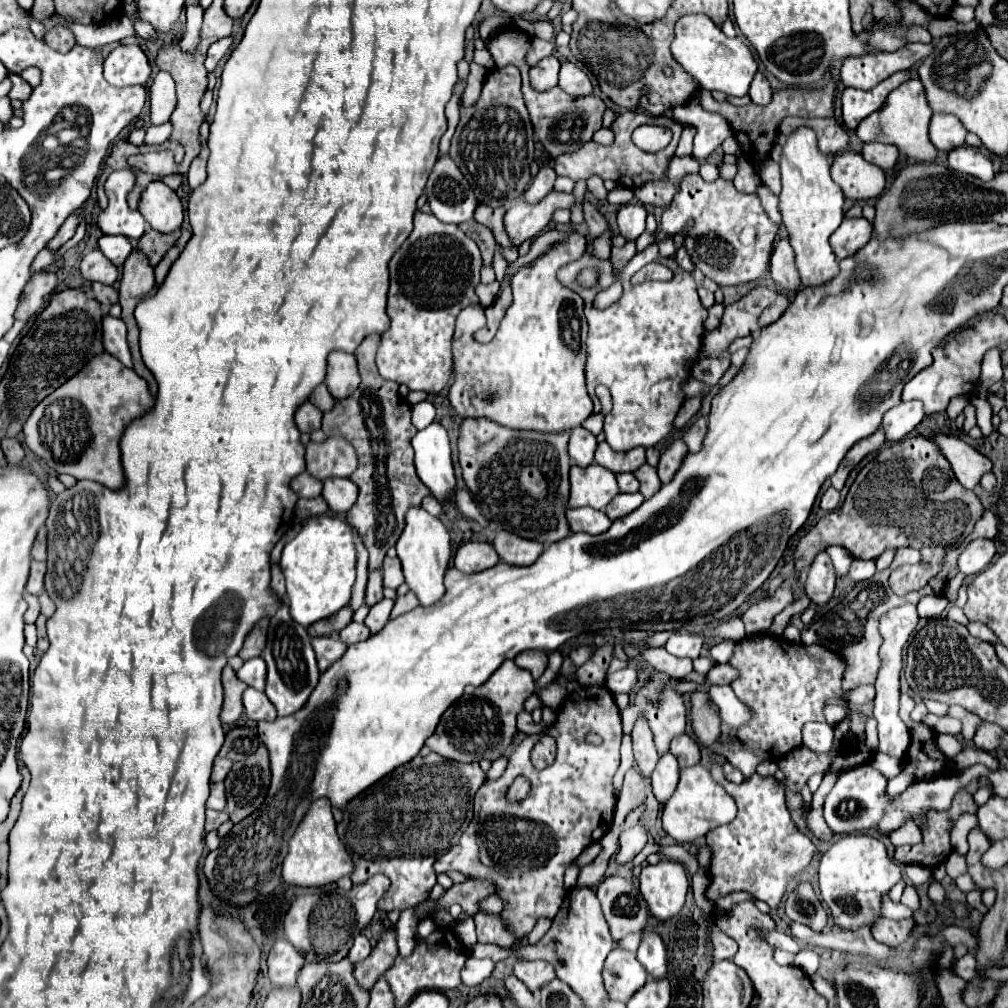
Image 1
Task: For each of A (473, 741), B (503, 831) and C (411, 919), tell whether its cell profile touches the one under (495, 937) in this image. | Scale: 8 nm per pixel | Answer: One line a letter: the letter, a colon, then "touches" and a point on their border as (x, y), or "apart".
A: apart
B: touches (508, 928)
C: apart

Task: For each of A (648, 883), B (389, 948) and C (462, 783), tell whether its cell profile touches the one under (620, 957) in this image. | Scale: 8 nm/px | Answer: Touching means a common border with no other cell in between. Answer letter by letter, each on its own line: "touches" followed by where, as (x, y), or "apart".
A: apart
B: apart
C: apart

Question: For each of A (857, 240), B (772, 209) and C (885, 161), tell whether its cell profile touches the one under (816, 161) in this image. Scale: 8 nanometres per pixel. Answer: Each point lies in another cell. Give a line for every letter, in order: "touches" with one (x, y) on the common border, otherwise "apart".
A: touches (830, 242)
B: touches (779, 208)
C: apart

